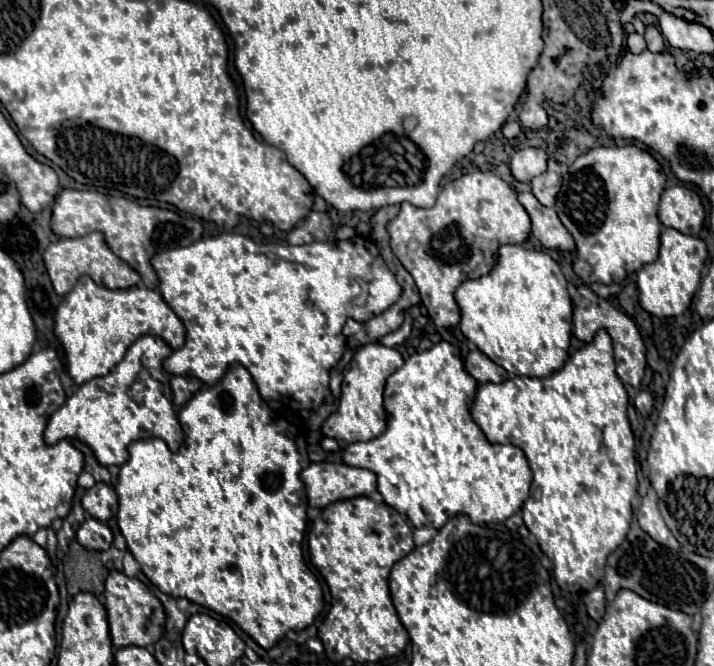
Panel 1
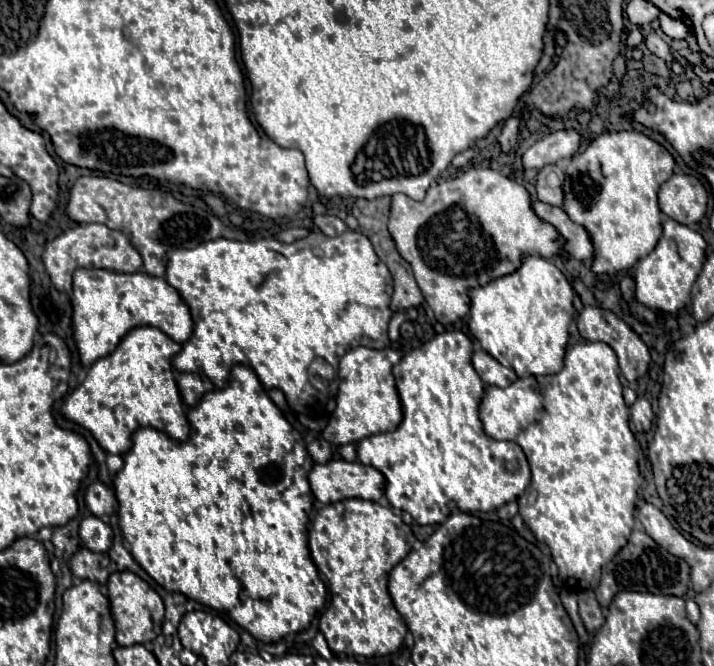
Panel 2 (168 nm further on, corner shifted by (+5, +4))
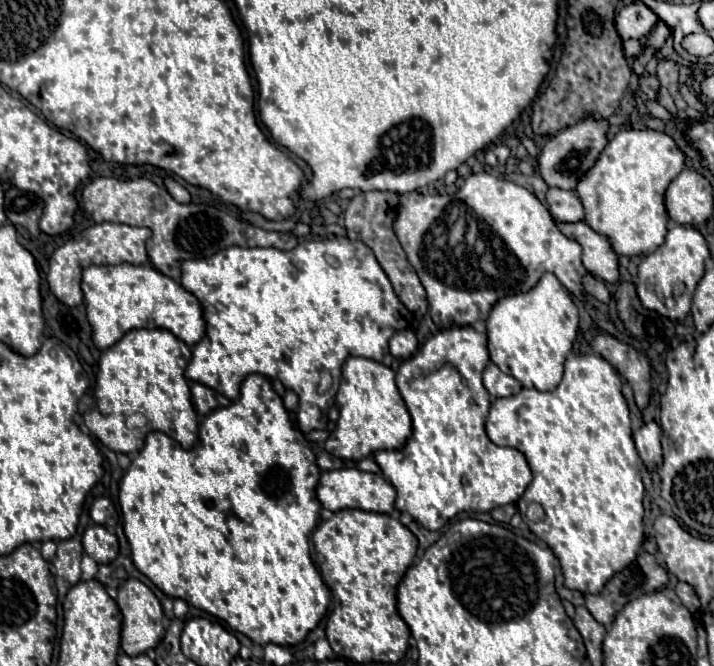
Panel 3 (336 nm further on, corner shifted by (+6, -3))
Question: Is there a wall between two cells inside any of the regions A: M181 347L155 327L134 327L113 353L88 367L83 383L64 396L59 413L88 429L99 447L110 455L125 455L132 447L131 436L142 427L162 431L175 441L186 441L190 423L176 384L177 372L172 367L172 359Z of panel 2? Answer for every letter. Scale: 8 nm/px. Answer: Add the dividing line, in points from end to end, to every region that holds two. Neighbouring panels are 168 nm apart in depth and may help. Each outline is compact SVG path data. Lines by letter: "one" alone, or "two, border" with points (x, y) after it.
A: one

